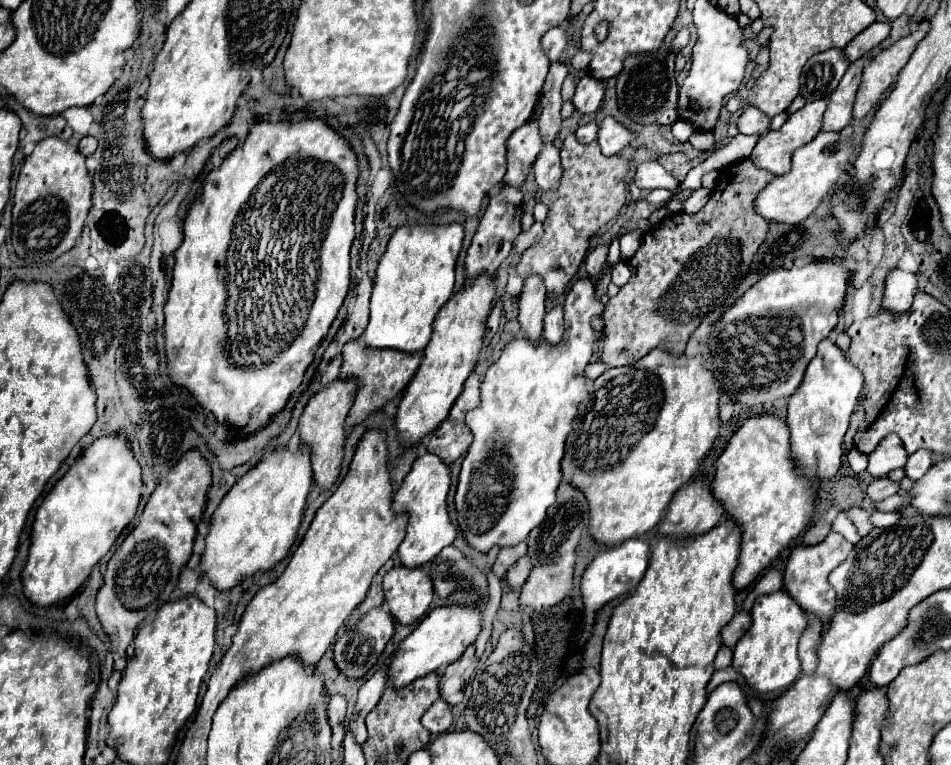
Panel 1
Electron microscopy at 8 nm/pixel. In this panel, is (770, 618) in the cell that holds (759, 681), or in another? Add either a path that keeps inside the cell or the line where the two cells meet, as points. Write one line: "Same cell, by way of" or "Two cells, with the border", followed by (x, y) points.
Same cell, by way of (775, 650)

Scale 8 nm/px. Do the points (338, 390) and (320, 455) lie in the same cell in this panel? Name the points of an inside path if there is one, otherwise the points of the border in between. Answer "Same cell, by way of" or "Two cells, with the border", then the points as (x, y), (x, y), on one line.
Same cell, by way of (344, 398)

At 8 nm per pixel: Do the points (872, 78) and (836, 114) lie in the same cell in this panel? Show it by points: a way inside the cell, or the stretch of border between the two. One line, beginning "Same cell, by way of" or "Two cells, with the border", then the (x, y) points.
Two cells, with the border (854, 120), (852, 110), (857, 98), (857, 91), (861, 86), (863, 69), (881, 52)

